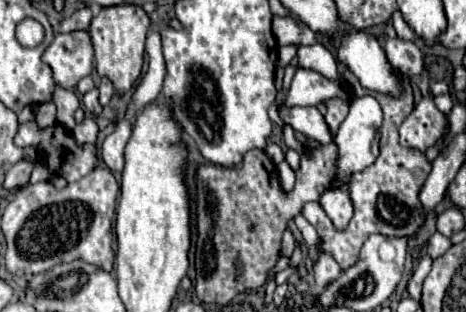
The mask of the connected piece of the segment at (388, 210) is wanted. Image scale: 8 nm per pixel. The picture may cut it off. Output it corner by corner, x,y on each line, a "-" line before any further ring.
344,70
342,74
344,84
350,88
352,96
364,96
364,94
372,94
382,110
384,110
384,124
382,124
382,138
380,138
380,156
376,158
376,162
372,166
368,166
366,170
360,170
358,174
350,176
350,200
354,206
354,216
350,220
350,224
344,230
337,230
326,215
320,204
310,202
302,208
302,216
312,224
320,236
320,252
328,252
334,256
334,260
346,270
350,268
354,262
358,262
358,254
362,244
366,242
366,238
370,234
382,234
386,238
412,238
418,234
418,230
424,224
424,206
418,198
418,190
424,186
432,164
426,158
426,154
422,150
414,150
414,148
404,148
398,142
398,128
404,122
404,118
412,112
414,108
414,100
412,100
412,88
410,84
404,80
404,92
398,98
392,96
382,96
378,92
370,92
366,88
362,88
358,84
358,80
354,78
354,74
350,74
350,70

